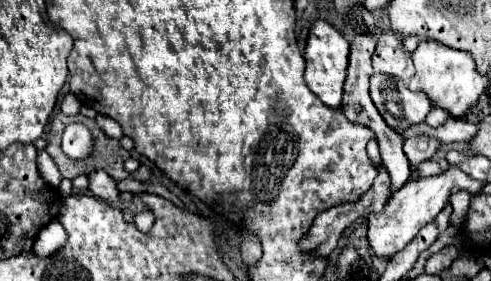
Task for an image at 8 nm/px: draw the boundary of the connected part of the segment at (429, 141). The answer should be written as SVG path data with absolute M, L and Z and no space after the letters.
M416 136L416 138L404 140L404 154L412 166L416 166L424 160L430 160L438 148L440 148L440 142L434 138L426 138L426 136Z

